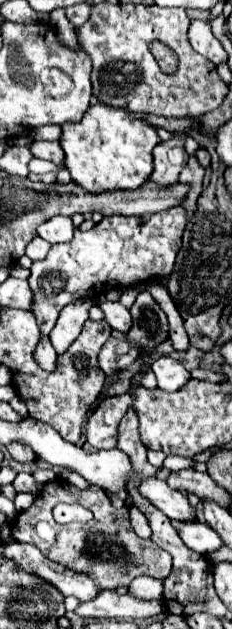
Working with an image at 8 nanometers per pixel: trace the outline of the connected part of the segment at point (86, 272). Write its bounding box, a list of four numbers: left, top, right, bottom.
[29,207,185,337]

